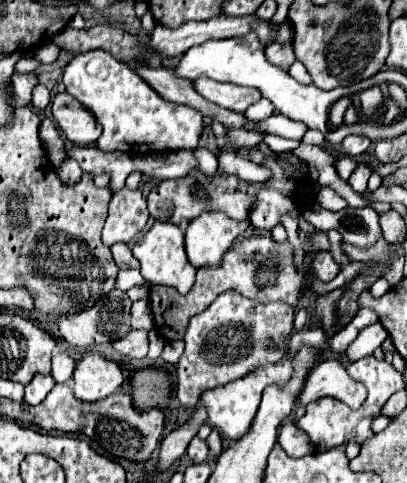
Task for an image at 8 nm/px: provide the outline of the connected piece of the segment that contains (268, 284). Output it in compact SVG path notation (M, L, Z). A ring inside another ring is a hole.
M252 234L250 238L238 240L230 252L226 252L222 266L218 268L198 268L196 282L192 290L186 296L180 296L176 288L170 286L152 286L150 288L150 306L154 312L154 322L156 322L156 332L166 338L166 340L182 340L188 328L188 322L194 314L204 312L210 302L214 302L222 292L236 290L238 294L258 300L258 302L288 302L296 306L298 296L304 288L304 268L296 270L292 262L292 246L288 242L282 244L282 252L276 248L278 244L270 236L262 234Z

